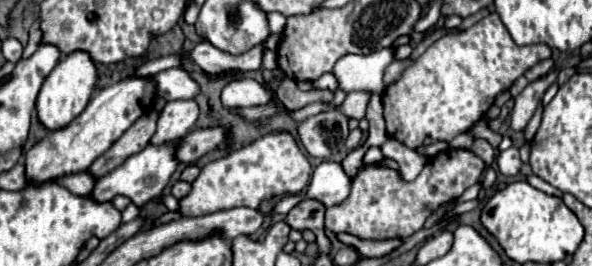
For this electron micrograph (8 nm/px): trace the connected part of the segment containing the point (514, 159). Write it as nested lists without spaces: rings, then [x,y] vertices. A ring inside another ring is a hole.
[[[510,147],[502,153],[498,153],[496,157],[496,165],[498,165],[498,171],[506,177],[514,177],[520,173],[520,167],[522,167],[522,161],[520,161],[520,153],[516,147]]]

